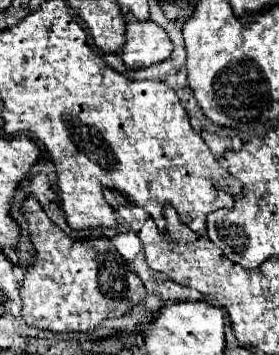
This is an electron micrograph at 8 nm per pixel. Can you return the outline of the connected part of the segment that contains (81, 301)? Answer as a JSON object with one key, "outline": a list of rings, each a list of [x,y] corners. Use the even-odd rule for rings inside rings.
{"outline":[[[28,197],[20,211],[24,213],[28,221],[28,231],[30,231],[30,243],[34,245],[34,261],[30,267],[26,267],[24,279],[20,281],[20,299],[22,299],[22,319],[28,325],[48,329],[54,333],[64,333],[64,331],[82,331],[88,333],[92,331],[104,317],[108,315],[124,315],[130,311],[134,305],[138,305],[146,289],[140,281],[140,277],[128,269],[126,261],[122,255],[114,249],[112,241],[106,237],[90,237],[90,239],[74,239],[66,235],[56,223],[48,219],[44,213],[42,205],[38,203],[36,197]]]}

